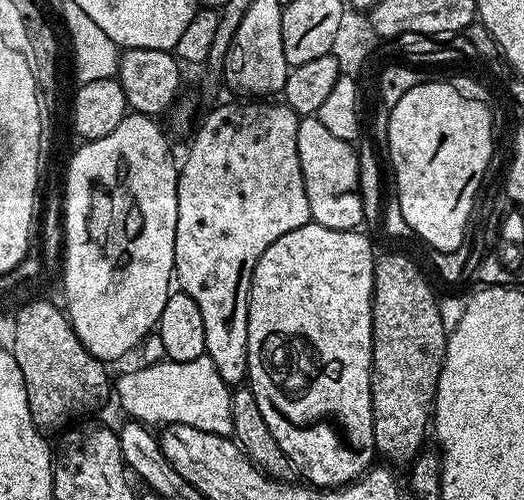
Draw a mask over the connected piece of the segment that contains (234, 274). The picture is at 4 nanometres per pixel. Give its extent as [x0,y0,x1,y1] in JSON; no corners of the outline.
[173,99,310,387]

